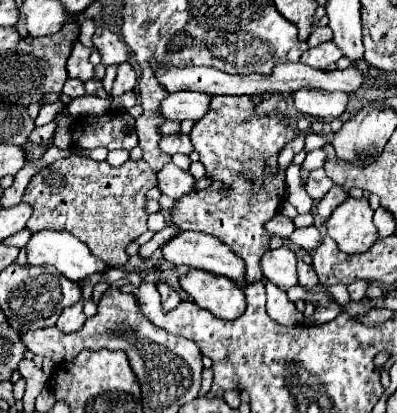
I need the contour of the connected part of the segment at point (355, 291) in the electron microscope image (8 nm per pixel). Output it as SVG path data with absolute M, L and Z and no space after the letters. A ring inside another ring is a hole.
M355 281L355 283L351 283L351 287L349 287L351 299L353 301L361 301L365 297L365 293L367 293L367 287L369 287L367 281Z

